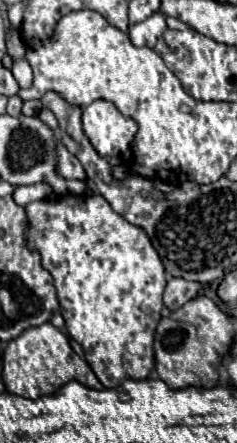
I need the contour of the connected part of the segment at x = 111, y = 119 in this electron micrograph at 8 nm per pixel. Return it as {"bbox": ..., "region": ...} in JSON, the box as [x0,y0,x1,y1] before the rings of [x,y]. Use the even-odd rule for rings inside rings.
{"bbox":[83,100,137,156],"region":[[[95,100],[83,108],[83,130],[99,156],[121,156],[137,134],[137,122],[123,116],[113,102]]]}

